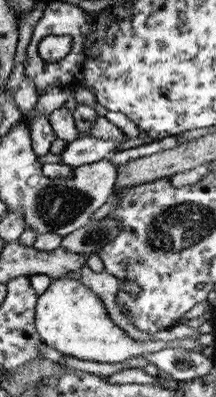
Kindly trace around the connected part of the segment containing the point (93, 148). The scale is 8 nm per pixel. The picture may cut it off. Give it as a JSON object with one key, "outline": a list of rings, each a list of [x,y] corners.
{"outline":[[[90,134],[80,136],[67,144],[61,154],[62,163],[74,168],[99,162],[115,153],[117,148],[128,140],[130,138],[126,135],[118,141],[100,140],[100,138],[92,137]]]}

